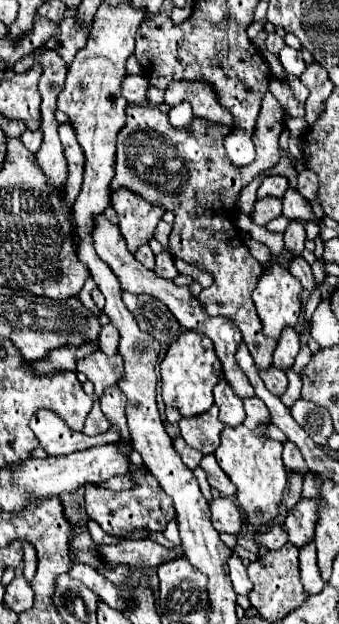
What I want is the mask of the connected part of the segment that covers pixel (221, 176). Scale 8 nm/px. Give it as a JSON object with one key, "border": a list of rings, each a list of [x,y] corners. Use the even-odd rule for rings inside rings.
{"border":[[[272,93],[264,95],[256,131],[252,135],[256,159],[246,167],[234,165],[224,151],[224,139],[232,133],[232,125],[208,123],[194,117],[186,127],[172,127],[166,113],[148,105],[128,105],[126,117],[126,127],[118,137],[112,191],[118,187],[128,187],[146,201],[160,203],[164,209],[174,213],[168,251],[176,259],[194,263],[214,275],[214,285],[198,295],[202,307],[208,315],[226,315],[234,319],[242,331],[244,343],[254,357],[256,367],[266,371],[272,365],[276,339],[264,337],[260,317],[252,303],[252,291],[262,275],[262,265],[250,255],[248,247],[240,239],[240,231],[234,223],[238,209],[234,205],[240,191],[254,177],[272,169],[280,161],[278,135],[284,129],[282,105]]]}

